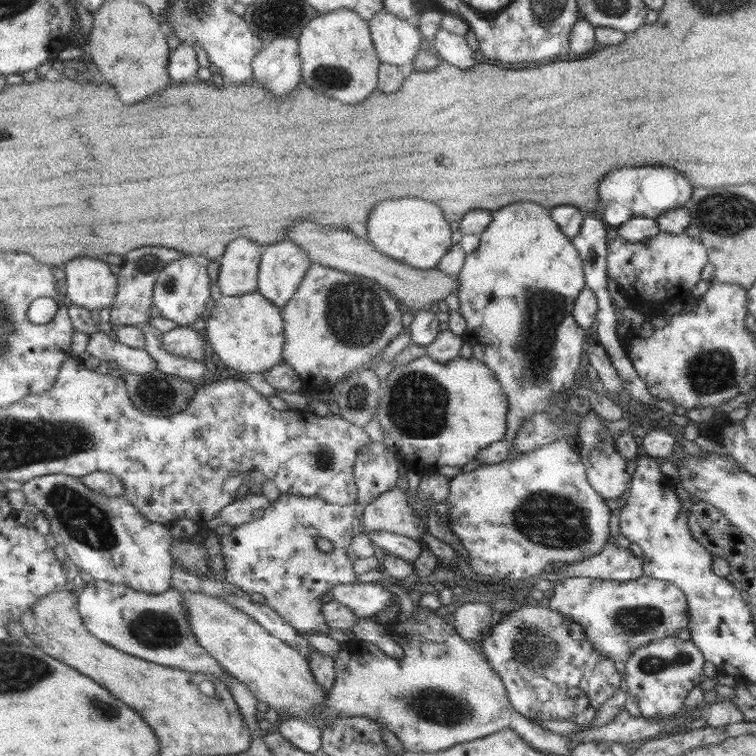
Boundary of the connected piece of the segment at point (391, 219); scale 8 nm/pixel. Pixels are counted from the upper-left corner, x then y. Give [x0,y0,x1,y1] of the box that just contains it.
[368,198,454,270]

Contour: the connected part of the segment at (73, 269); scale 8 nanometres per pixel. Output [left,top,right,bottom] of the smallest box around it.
[65,258,121,315]

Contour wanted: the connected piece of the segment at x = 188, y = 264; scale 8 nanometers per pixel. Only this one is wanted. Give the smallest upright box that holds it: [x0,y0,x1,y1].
[154,254,213,327]

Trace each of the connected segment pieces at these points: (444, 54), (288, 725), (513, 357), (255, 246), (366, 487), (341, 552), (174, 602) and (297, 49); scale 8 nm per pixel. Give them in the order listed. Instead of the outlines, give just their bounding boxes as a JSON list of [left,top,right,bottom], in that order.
[[434,30,476,70],[279,719,324,754],[459,202,589,440],[219,238,264,296],[354,444,403,510],[220,494,359,635],[80,580,231,683],[254,36,304,98]]

